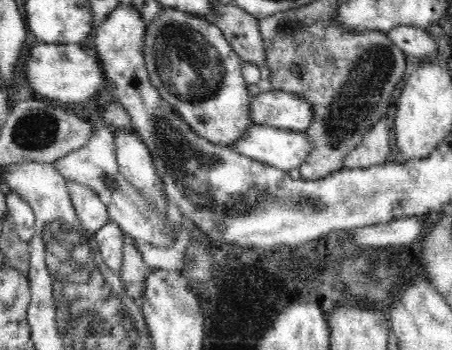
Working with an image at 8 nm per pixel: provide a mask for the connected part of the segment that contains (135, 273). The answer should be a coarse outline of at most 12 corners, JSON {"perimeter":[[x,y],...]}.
{"perimeter":[[123,231],[123,263],[118,273],[123,293],[140,307],[151,270],[135,239]]}

